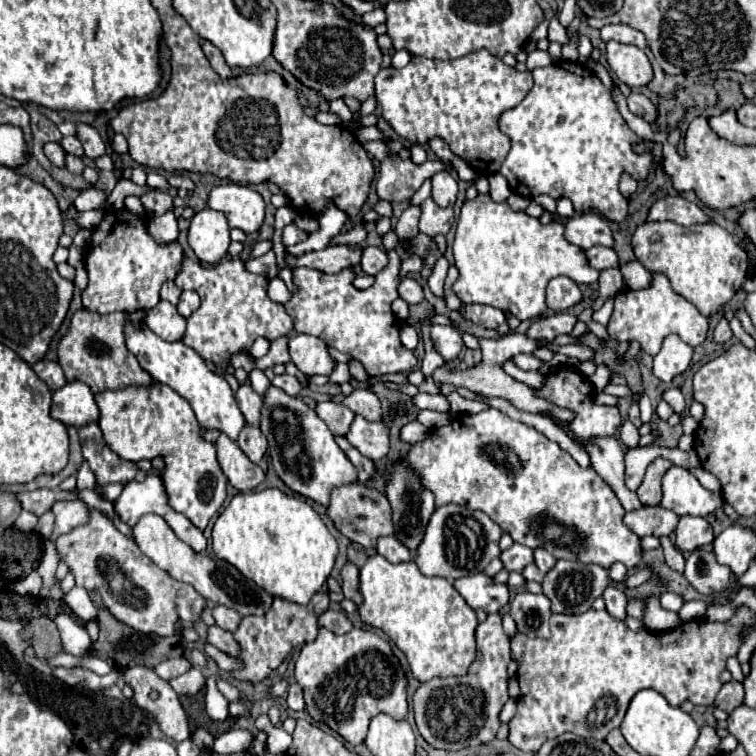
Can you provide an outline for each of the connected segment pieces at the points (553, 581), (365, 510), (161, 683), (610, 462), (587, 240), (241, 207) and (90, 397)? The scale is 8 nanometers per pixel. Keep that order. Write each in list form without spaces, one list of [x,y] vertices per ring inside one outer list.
[[[559,559],[555,567],[545,575],[543,593],[551,599],[551,611],[553,613],[585,613],[591,609],[593,601],[603,595],[603,589],[609,585],[609,573],[607,569],[599,565],[583,565],[581,561],[567,561]]]
[[[351,483],[351,485],[341,485],[331,491],[331,503],[327,507],[327,515],[335,523],[335,527],[353,543],[359,543],[363,547],[375,547],[377,537],[383,535],[393,535],[393,521],[391,521],[391,505],[387,497],[373,489],[367,487],[365,483]]]
[[[131,667],[125,669],[125,683],[133,689],[133,701],[147,711],[159,725],[159,729],[175,743],[191,737],[187,715],[179,703],[177,693],[169,681],[161,679],[153,669]]]
[[[595,437],[591,445],[587,445],[587,455],[591,457],[591,467],[611,485],[615,495],[619,497],[625,511],[633,511],[643,507],[635,491],[629,491],[623,483],[623,449],[615,437]]]
[[[583,213],[567,219],[565,239],[573,245],[589,249],[593,245],[613,247],[613,235],[607,221],[597,213]]]
[[[237,183],[213,187],[209,193],[209,207],[225,213],[229,227],[237,227],[245,233],[255,233],[265,217],[263,197]]]
[[[79,379],[75,381],[67,381],[61,389],[53,391],[53,407],[51,407],[51,415],[55,419],[59,419],[65,425],[75,425],[75,427],[83,427],[91,421],[99,419],[99,407],[95,405],[95,395],[91,391],[91,387]]]

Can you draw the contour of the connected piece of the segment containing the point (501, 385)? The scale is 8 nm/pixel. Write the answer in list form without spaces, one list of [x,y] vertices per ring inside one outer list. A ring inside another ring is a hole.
[[[509,333],[505,337],[499,337],[499,339],[485,339],[485,337],[479,337],[479,343],[481,343],[482,361],[479,365],[475,365],[473,369],[465,369],[465,371],[452,372],[445,369],[444,366],[435,370],[433,373],[433,379],[435,384],[440,387],[444,383],[450,383],[455,386],[467,387],[471,391],[477,391],[485,397],[501,397],[501,399],[507,399],[513,407],[521,409],[521,411],[529,411],[529,413],[547,413],[549,417],[557,419],[563,427],[563,431],[571,437],[571,429],[567,429],[567,425],[571,425],[571,417],[575,417],[575,413],[571,413],[571,409],[559,409],[559,405],[551,405],[551,401],[547,401],[545,397],[539,397],[535,395],[535,389],[531,389],[529,385],[525,383],[519,383],[517,379],[505,375],[503,371],[503,363],[513,357],[515,353],[531,353],[533,351],[533,339],[525,337],[525,335],[519,335],[519,333]]]

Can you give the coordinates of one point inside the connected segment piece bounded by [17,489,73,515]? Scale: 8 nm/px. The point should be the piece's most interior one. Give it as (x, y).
(38, 501)

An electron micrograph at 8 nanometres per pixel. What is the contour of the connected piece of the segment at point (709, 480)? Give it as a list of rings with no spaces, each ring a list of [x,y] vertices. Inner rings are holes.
[[[703,467],[692,468],[689,471],[701,481],[701,485],[706,489],[713,492],[717,492],[721,489],[721,484],[717,477],[711,475],[711,473],[707,473],[707,471],[703,471]]]

